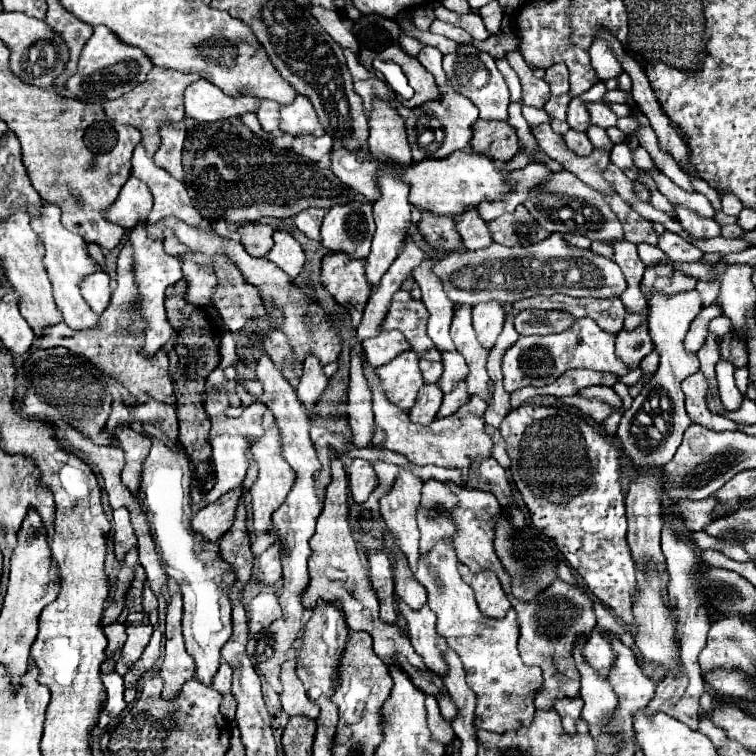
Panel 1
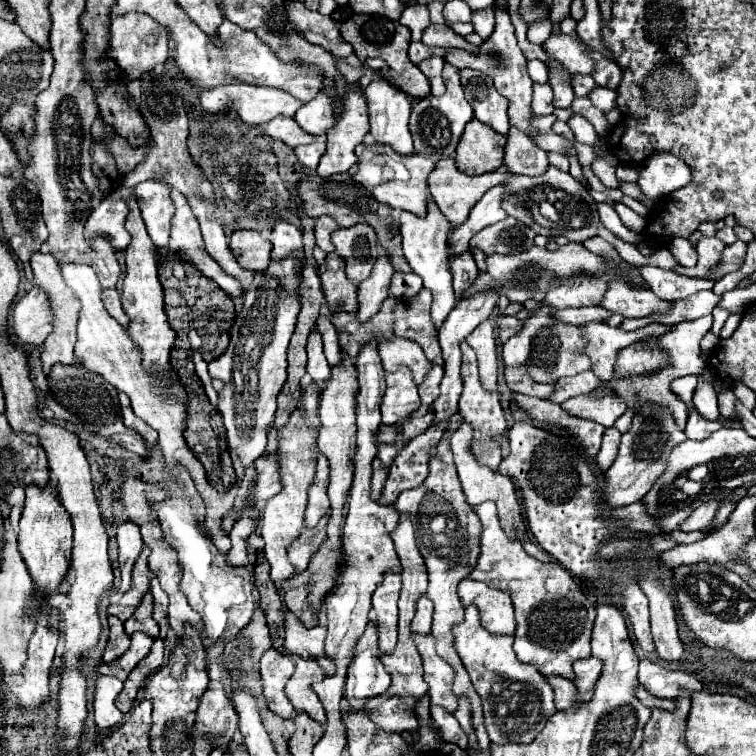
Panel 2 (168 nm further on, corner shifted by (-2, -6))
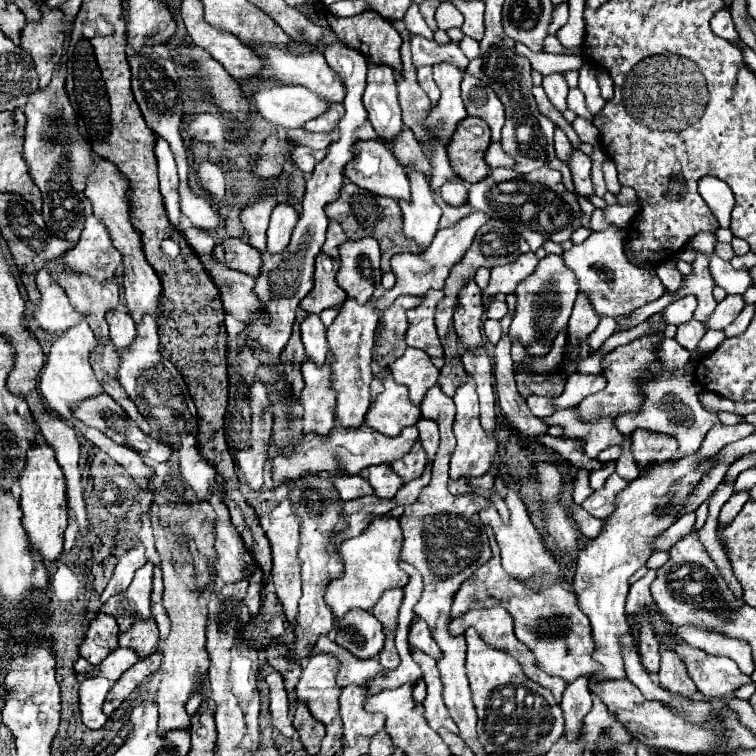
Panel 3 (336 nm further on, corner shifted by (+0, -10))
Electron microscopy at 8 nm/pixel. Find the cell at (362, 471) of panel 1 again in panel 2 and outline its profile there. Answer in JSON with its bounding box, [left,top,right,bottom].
[371,458,387,500]

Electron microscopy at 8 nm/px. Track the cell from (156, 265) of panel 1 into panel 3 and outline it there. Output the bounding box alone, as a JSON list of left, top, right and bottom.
[155,136,179,224]

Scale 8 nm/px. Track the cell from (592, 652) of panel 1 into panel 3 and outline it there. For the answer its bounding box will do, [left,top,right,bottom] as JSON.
[561,676,593,740]

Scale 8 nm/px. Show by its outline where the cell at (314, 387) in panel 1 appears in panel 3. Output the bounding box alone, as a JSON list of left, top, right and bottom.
[301,314,329,364]

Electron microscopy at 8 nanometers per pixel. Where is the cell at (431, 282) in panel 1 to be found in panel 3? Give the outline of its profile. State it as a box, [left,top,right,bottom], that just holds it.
[399,166,441,250]

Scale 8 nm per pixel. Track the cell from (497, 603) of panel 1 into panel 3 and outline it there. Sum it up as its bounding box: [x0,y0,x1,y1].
[449,606,565,702]

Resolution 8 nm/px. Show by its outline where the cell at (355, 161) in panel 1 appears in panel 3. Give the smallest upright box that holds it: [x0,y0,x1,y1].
[343,140,409,200]

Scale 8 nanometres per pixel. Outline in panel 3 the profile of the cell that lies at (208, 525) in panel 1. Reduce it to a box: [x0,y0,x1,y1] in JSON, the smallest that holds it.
[271,426,419,486]

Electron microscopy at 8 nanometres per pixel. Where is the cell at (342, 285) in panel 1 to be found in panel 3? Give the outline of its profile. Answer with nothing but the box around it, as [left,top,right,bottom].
[301,254,345,312]

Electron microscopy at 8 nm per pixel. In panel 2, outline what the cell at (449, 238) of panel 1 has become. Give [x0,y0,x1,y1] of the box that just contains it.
[449,252,477,298]

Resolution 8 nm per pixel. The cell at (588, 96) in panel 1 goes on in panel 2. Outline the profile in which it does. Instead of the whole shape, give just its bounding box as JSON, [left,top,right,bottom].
[573,76,595,96]

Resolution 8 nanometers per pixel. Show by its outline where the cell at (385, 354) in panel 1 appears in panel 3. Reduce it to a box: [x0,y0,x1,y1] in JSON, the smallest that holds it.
[389,348,439,406]

